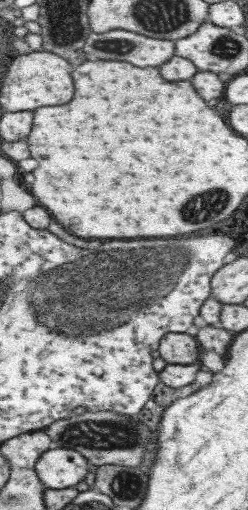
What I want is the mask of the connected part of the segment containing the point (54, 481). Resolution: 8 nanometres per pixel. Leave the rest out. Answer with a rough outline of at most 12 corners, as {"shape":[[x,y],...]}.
{"shape":[[51,447],[34,471],[44,488],[74,487],[87,461],[75,450]]}

